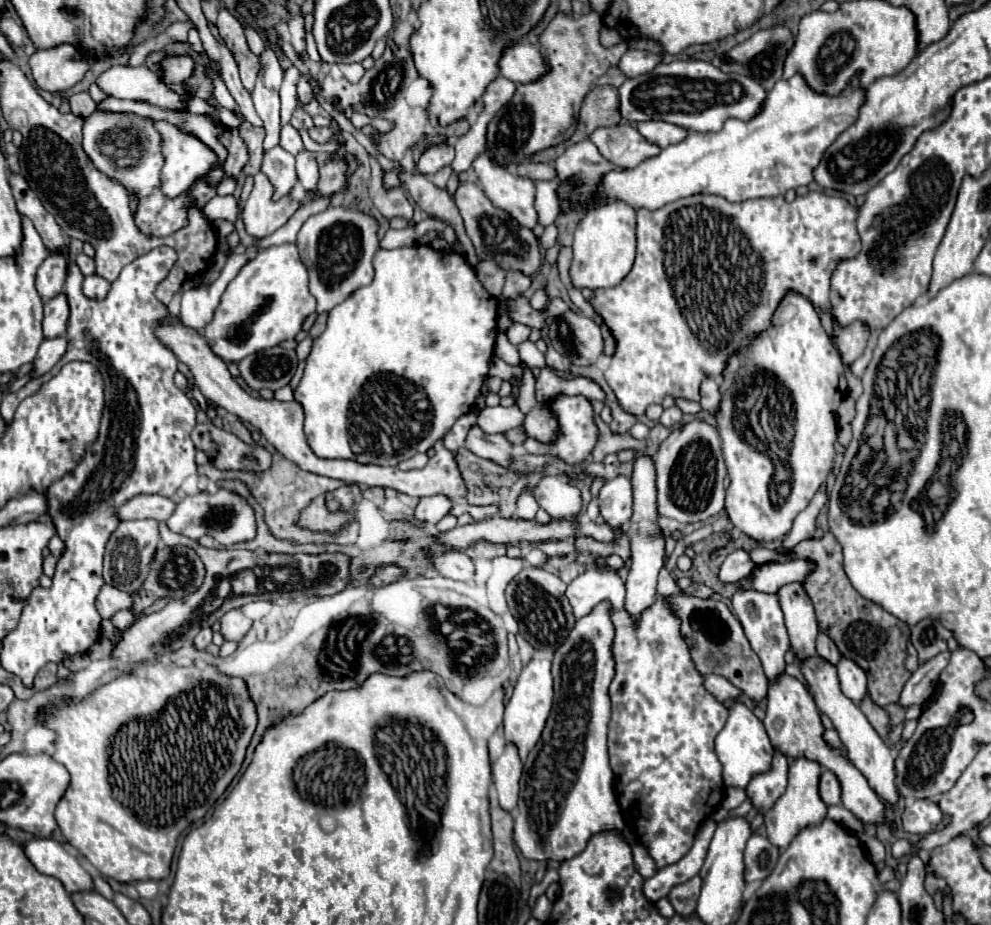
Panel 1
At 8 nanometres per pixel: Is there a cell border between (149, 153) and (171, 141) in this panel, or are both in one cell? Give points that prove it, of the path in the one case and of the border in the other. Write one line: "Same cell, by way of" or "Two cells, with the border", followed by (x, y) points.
Two cells, with the border (151, 122), (155, 132), (159, 133), (159, 144), (161, 144), (163, 155), (163, 167), (159, 178), (159, 186), (162, 191)

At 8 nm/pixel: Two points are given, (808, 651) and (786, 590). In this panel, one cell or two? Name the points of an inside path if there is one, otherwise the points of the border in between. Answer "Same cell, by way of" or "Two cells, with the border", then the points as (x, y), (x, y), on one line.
Same cell, by way of (808, 650), (789, 609)

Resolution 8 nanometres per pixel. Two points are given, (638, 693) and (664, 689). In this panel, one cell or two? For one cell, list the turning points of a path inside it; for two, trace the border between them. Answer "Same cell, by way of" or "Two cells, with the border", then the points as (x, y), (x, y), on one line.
Same cell, by way of (633, 696), (633, 683)

